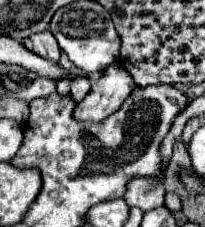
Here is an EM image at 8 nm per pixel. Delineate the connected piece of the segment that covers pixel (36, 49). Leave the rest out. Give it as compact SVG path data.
M45 30L45 32L39 32L39 34L31 34L29 38L21 40L23 46L27 46L27 50L31 50L33 54L39 54L41 58L47 58L49 62L59 62L59 56L61 56L61 50L59 50L59 44L55 42L55 36Z

